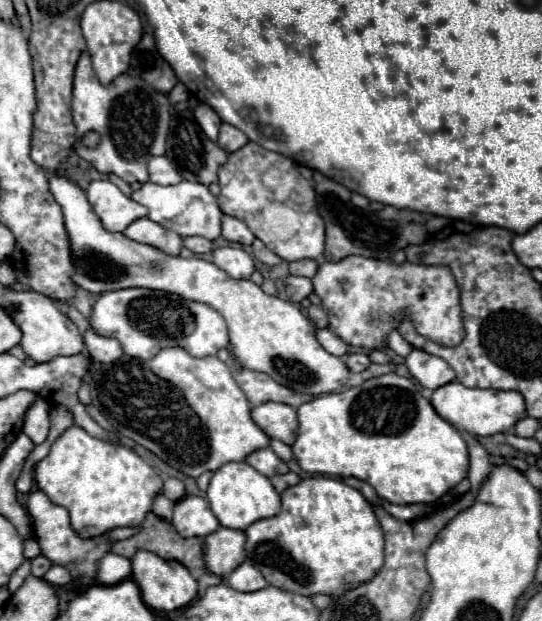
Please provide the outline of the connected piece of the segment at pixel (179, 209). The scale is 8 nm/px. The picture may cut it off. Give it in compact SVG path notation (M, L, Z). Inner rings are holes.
M183 180L175 186L159 186L153 182L145 182L139 190L135 190L131 194L131 198L149 210L149 214L147 214L149 220L161 224L163 228L177 232L181 238L203 236L207 240L215 240L221 236L223 212L217 206L217 198L209 192L209 188L205 184Z

